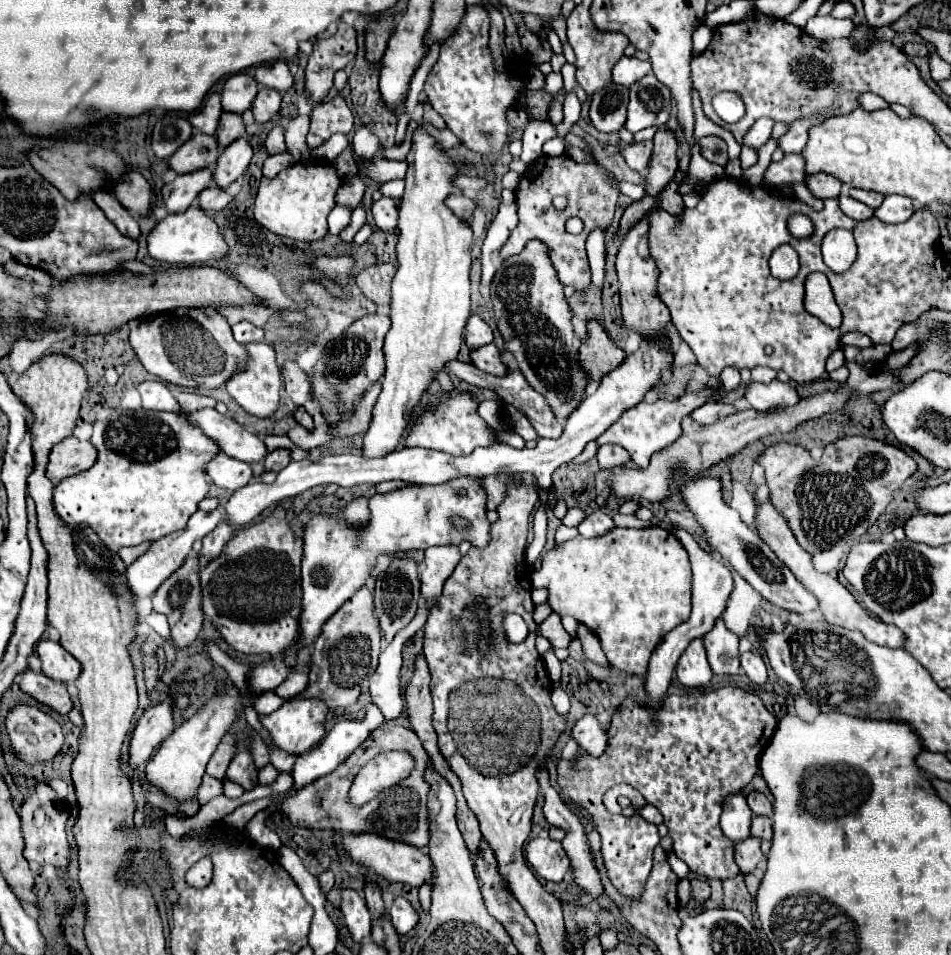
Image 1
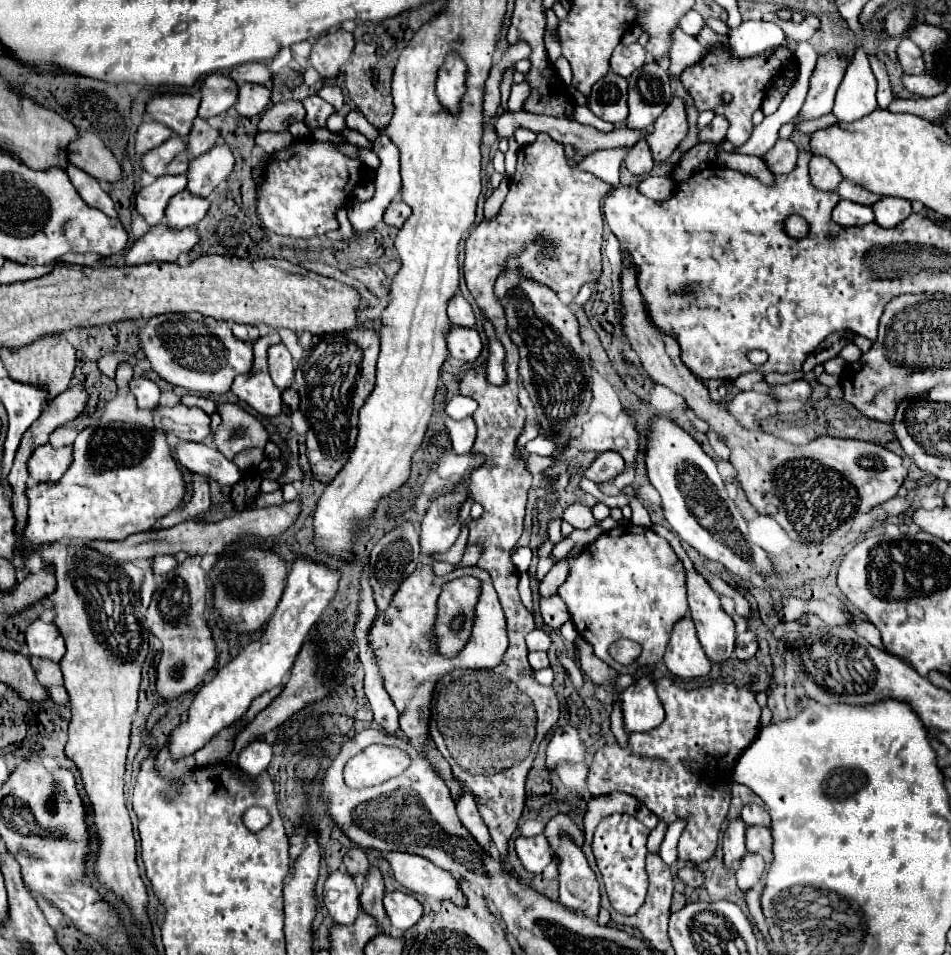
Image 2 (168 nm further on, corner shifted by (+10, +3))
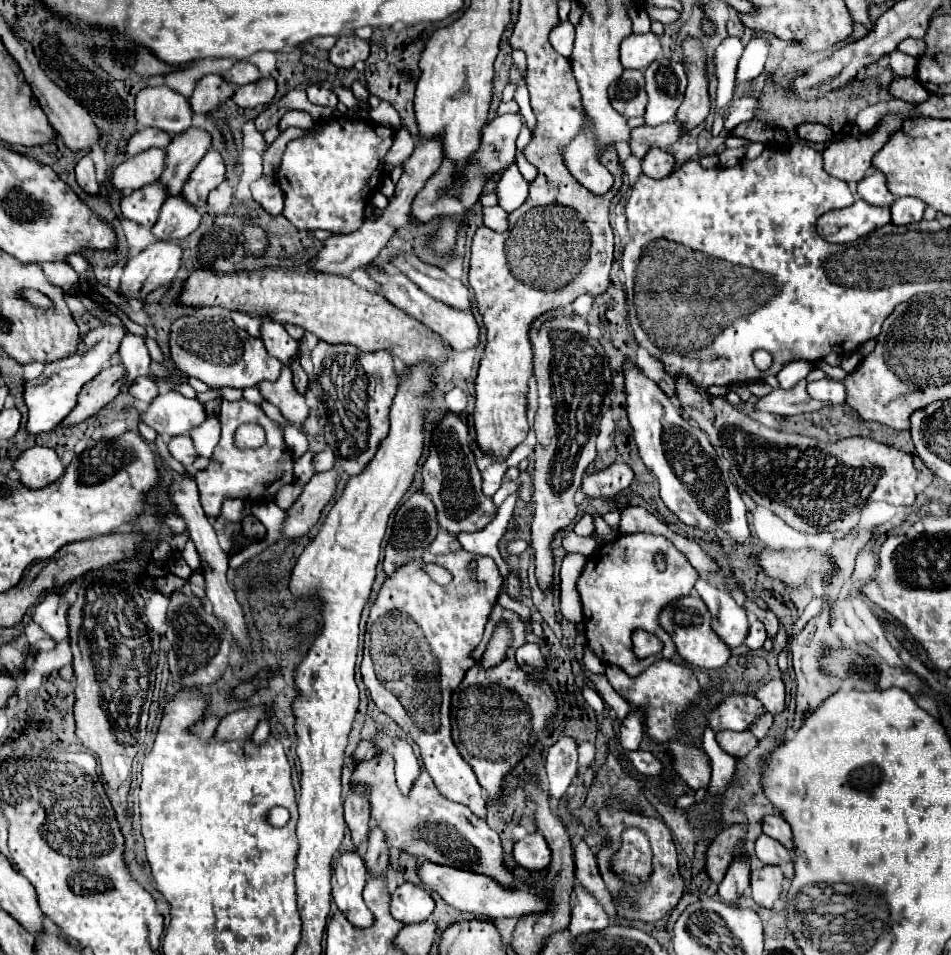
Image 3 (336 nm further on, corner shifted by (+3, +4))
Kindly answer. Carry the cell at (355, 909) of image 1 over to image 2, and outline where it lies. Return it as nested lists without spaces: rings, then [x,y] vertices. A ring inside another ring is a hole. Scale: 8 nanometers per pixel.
[[[345,869],[333,871],[325,881],[323,903],[335,923],[353,923],[359,913],[359,893],[353,877]]]

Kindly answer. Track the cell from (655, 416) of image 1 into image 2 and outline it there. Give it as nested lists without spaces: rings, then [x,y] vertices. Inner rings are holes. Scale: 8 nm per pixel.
[[[621,411],[617,417],[595,413],[591,421],[583,425],[581,437],[571,445],[579,445],[583,451],[615,451],[625,459],[625,465],[633,465],[639,445],[637,429],[629,419],[629,413]]]

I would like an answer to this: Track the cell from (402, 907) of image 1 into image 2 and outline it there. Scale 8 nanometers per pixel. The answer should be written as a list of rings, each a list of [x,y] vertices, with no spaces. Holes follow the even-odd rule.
[[[399,889],[385,893],[383,905],[391,919],[391,925],[401,931],[407,931],[409,927],[413,927],[423,915],[423,905],[411,893],[405,893]]]

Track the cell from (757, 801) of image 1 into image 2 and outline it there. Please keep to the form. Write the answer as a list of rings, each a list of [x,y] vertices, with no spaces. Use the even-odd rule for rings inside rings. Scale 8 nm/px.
[[[751,803],[751,805],[745,805],[743,811],[741,811],[741,819],[753,827],[753,825],[763,825],[763,827],[769,827],[771,825],[771,817],[765,809],[761,809],[759,805]]]

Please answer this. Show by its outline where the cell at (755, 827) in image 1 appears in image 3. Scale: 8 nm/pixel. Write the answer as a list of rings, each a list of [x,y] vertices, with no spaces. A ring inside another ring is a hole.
[[[762,834],[756,840],[756,858],[762,864],[780,864],[782,860],[790,860],[790,854],[778,840]]]

